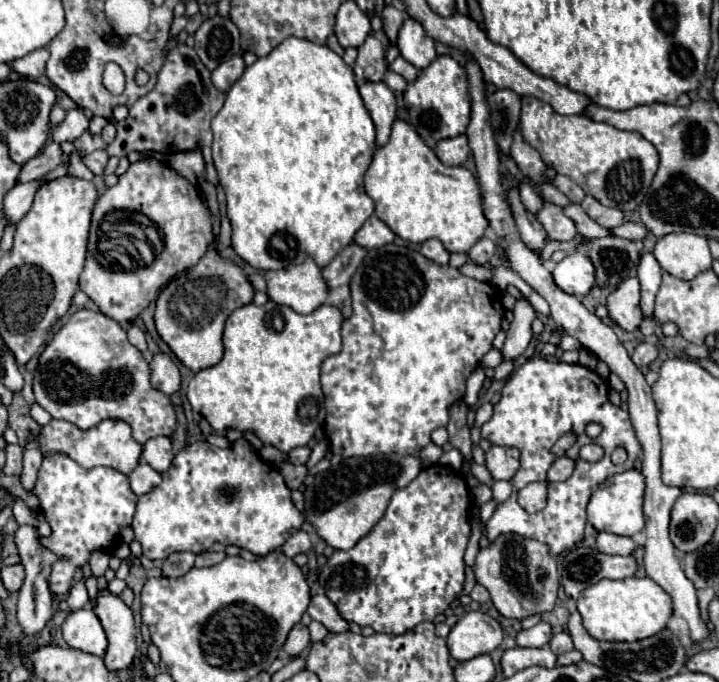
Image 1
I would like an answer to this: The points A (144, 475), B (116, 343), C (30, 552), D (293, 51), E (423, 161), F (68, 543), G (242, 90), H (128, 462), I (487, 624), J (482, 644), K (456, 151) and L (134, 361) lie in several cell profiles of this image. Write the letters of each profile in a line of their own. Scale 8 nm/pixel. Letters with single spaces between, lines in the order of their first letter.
A
B L
C
D G
E
F
H
I J
K

